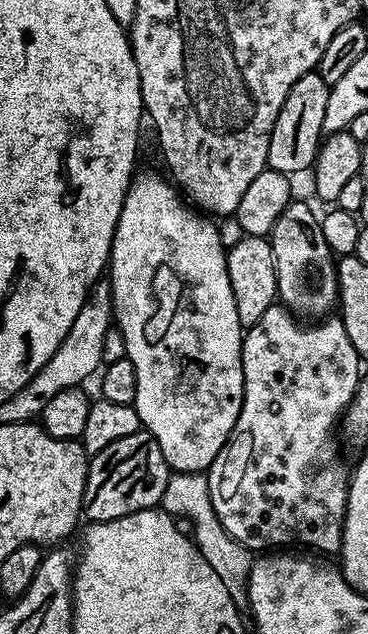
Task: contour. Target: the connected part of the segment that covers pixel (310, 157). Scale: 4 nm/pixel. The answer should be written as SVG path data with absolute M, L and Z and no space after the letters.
M317 72L301 76L301 80L289 88L289 96L285 96L285 104L281 104L281 112L277 116L277 124L273 124L273 136L269 140L267 164L270 169L296 176L302 170L310 171L314 167L315 156L324 137L325 104L329 104L329 83L321 80Z

